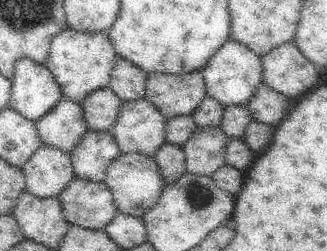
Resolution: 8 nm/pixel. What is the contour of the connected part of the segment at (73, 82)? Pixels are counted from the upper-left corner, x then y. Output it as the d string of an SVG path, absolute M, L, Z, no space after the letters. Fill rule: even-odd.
M67 26L52 39L45 65L60 84L63 96L81 105L88 94L108 86L115 57L116 51L107 31L80 32Z

